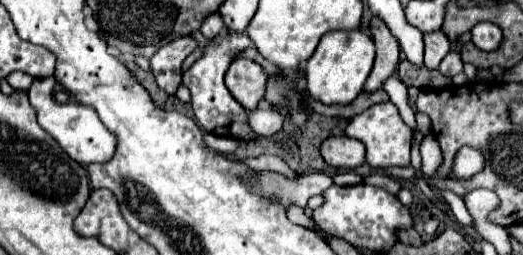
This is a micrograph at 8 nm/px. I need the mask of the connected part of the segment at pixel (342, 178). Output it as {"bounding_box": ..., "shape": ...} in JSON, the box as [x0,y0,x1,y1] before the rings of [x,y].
{"bounding_box":[335,172,363,186],"shape":[[[339,172],[335,178],[337,186],[355,186],[355,184],[363,184],[363,178],[355,172]]]}

